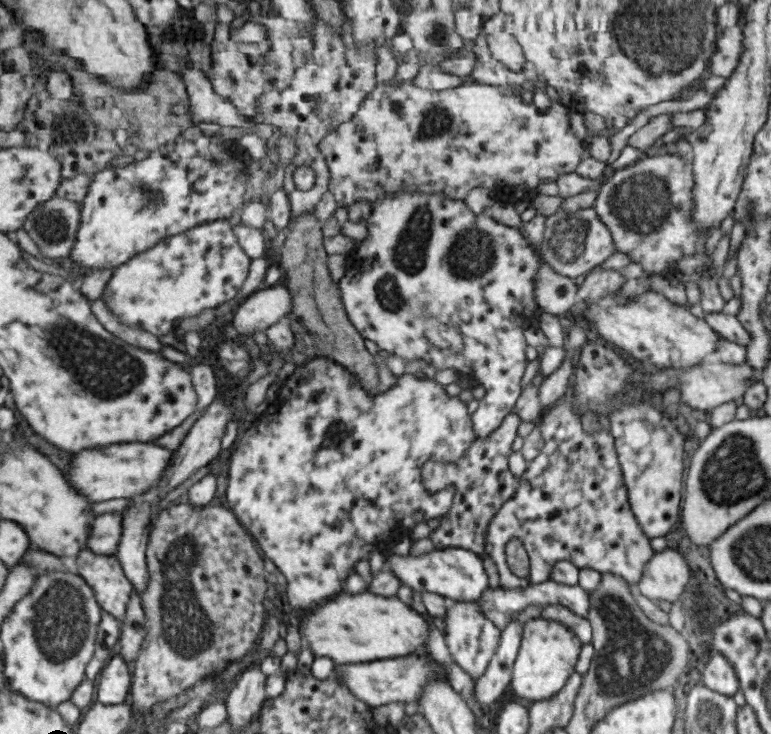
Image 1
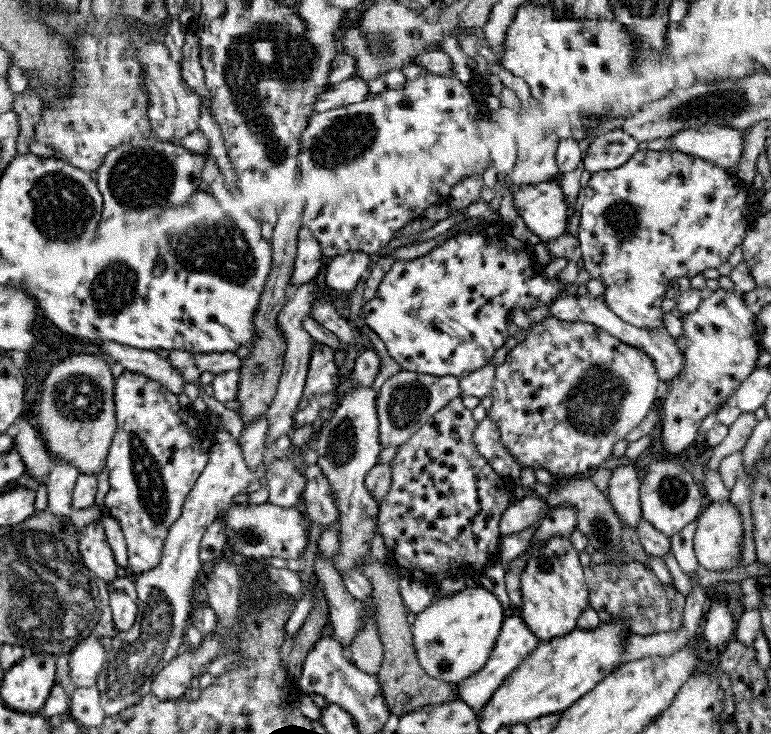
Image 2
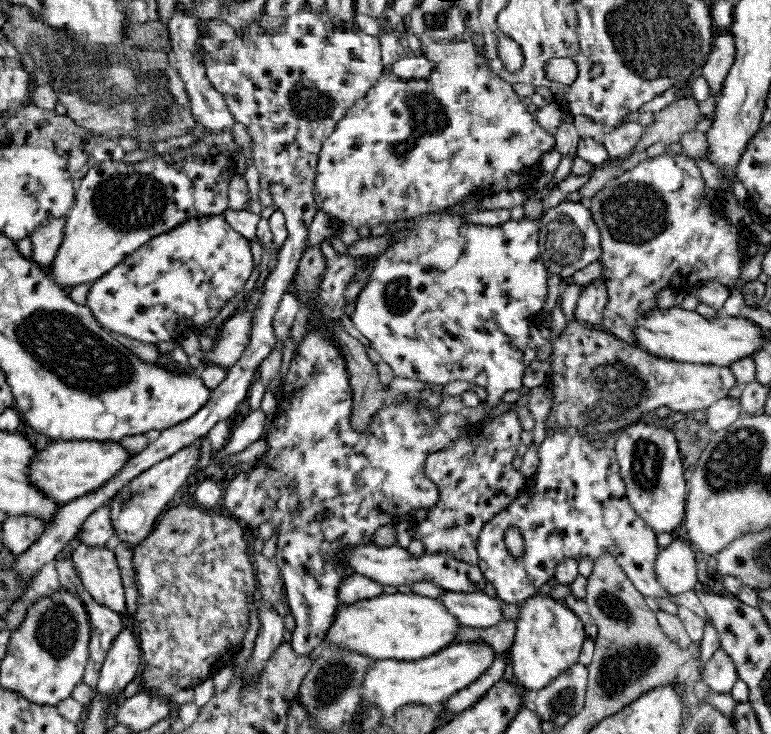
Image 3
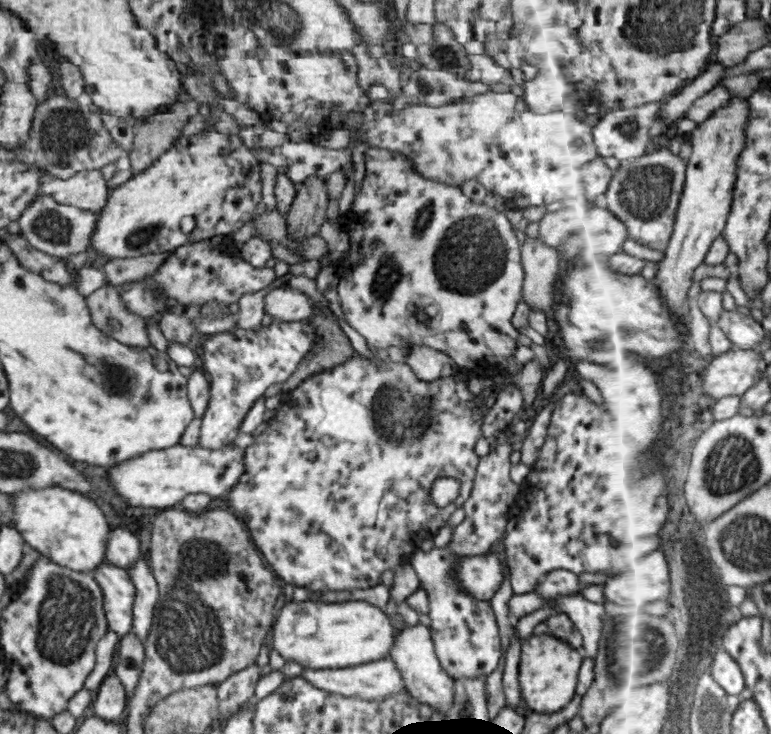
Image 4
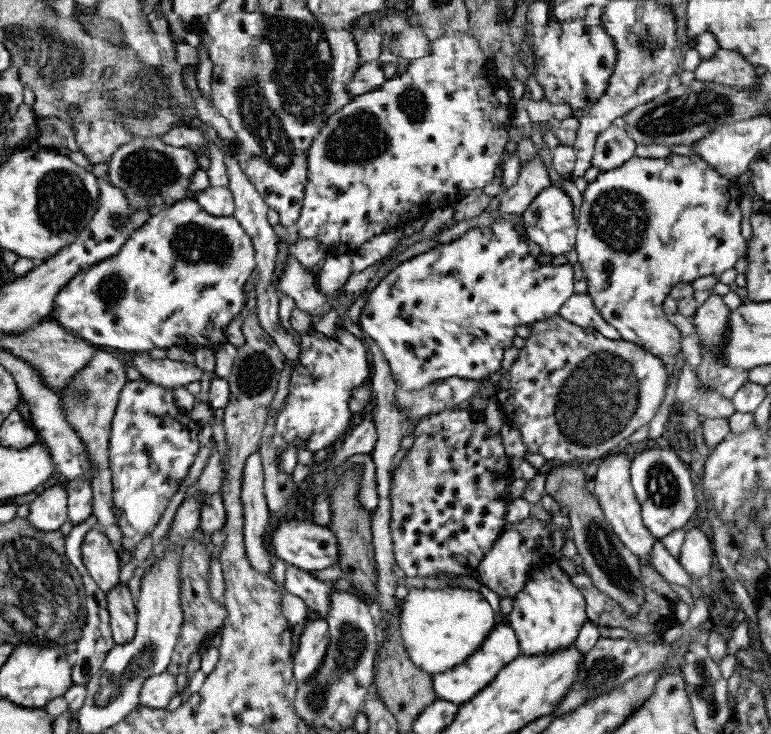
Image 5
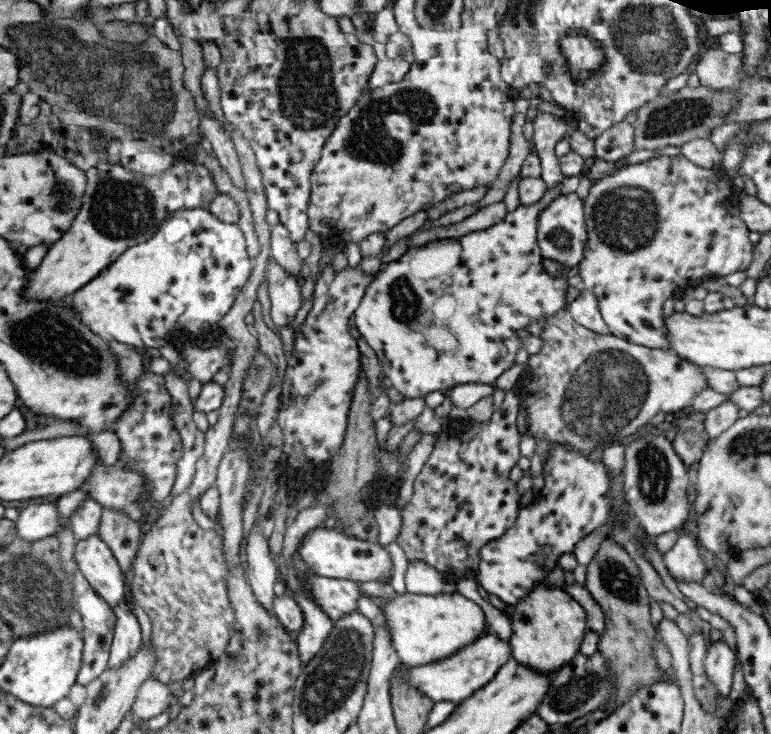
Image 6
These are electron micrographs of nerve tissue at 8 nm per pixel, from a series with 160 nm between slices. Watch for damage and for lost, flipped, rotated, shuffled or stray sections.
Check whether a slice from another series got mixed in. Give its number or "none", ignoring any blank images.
none

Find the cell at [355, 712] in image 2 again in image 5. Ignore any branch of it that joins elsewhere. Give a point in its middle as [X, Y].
[313, 644]

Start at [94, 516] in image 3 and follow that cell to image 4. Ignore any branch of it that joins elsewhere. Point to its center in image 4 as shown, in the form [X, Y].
[123, 549]

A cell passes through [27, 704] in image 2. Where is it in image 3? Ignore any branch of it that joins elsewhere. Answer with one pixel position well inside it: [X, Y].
[45, 661]

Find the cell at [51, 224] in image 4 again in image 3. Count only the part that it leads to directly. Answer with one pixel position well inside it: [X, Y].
[45, 241]

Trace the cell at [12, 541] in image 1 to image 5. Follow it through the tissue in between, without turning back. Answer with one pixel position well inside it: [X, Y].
[48, 511]

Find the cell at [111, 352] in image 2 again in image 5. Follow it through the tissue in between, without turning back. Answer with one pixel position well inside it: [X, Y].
[166, 373]

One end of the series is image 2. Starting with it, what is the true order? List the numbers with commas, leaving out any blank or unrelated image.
2, 5, 6, 3, 1, 4

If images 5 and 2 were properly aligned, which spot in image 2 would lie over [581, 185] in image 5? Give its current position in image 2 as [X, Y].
[586, 183]

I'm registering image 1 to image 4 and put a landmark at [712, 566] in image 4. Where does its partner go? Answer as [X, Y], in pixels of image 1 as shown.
[713, 572]

